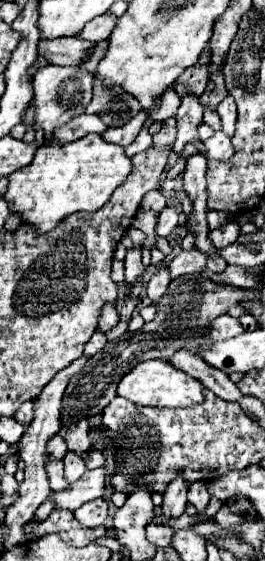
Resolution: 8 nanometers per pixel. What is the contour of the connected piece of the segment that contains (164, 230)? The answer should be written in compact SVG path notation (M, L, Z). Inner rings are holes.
M166 206L166 208L160 212L160 216L158 216L158 224L156 224L156 236L166 238L166 236L170 234L170 230L178 226L178 216L180 216L180 214L178 214L174 208Z

